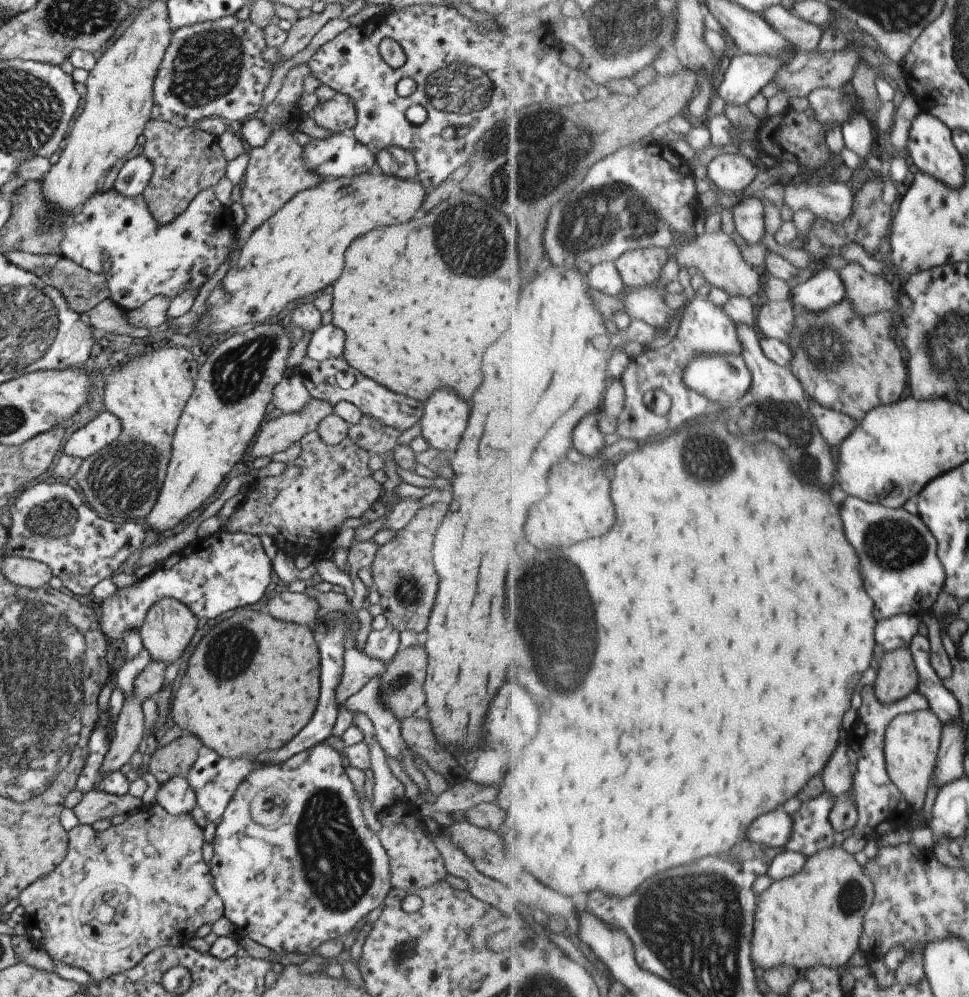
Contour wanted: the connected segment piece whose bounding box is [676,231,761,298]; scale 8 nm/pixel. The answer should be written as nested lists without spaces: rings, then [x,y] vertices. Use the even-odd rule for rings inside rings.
[[[704,232],[693,240],[684,241],[678,246],[676,261],[686,269],[694,266],[703,273],[709,285],[725,291],[729,297],[745,296],[749,298],[759,290],[760,270],[754,268],[743,257],[742,249],[725,232]]]

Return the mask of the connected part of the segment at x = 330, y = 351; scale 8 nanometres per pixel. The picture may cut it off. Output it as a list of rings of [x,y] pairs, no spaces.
[[[321,324],[309,338],[306,357],[315,362],[323,362],[325,358],[339,358],[343,354],[343,332],[331,324]]]

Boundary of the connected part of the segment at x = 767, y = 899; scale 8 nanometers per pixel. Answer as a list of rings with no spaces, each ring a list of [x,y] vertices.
[[[843,847],[825,848],[821,850],[815,856],[808,858],[808,864],[801,870],[799,874],[785,878],[784,880],[777,880],[774,884],[765,890],[761,894],[761,898],[758,898],[758,912],[755,914],[755,925],[754,925],[754,943],[752,944],[752,958],[755,964],[759,966],[763,971],[771,970],[771,968],[779,968],[782,966],[795,966],[799,972],[803,970],[809,970],[809,968],[817,968],[822,966],[829,966],[837,968],[840,966],[847,965],[847,962],[851,960],[851,956],[860,950],[860,941],[862,935],[865,933],[865,917],[872,908],[875,899],[875,886],[874,881],[871,880],[866,874],[866,870],[857,862],[857,858],[847,852]]]

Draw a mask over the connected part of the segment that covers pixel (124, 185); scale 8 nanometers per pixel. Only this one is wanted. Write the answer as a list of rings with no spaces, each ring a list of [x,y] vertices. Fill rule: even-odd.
[[[142,154],[133,156],[119,168],[112,189],[125,198],[142,195],[151,174],[152,166],[149,160]]]

